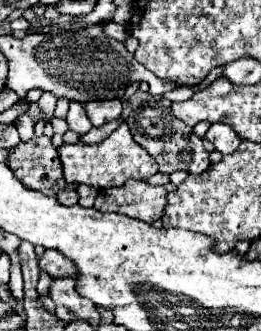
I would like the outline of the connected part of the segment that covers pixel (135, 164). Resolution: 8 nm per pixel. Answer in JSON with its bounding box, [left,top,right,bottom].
[58,122,158,190]

